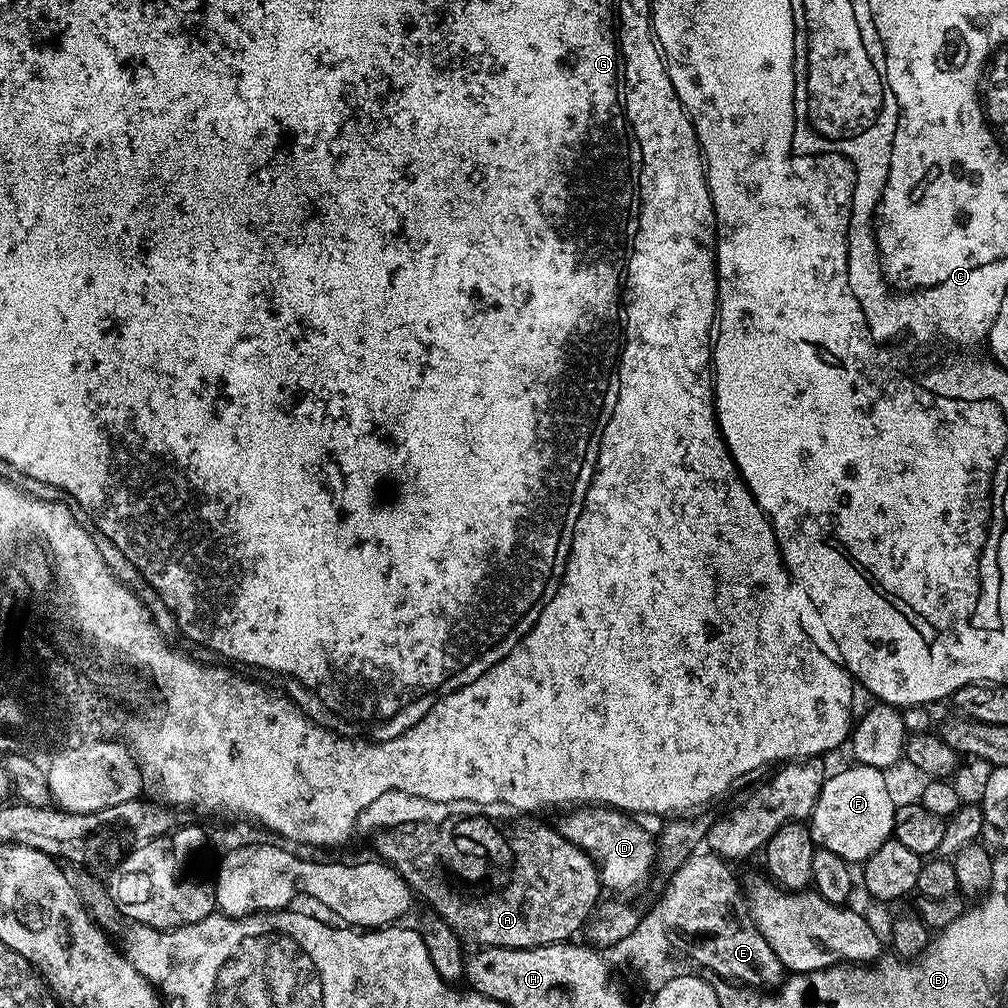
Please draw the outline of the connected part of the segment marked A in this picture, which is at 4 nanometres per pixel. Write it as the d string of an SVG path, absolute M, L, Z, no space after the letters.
M387 792L370 802L358 821L359 831L368 835L370 843L376 847L375 854L381 861L396 869L398 875L412 889L417 897L425 900L427 907L442 917L456 932L456 935L465 941L473 940L476 946L485 948L537 948L543 944L558 944L568 942L580 927L582 929L589 923L598 901L601 899L602 885L600 883L600 870L596 862L588 857L578 846L574 846L555 827L539 824L536 818L516 818L513 824L504 824L496 828L496 824L488 816L475 816L472 813L473 805L463 800L451 802L433 802L424 800L420 796L411 796L405 792Z

